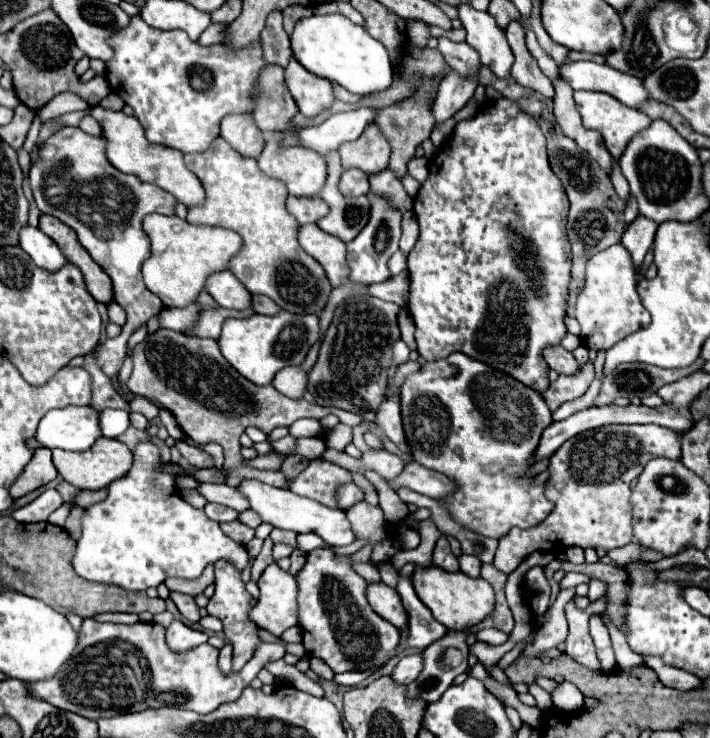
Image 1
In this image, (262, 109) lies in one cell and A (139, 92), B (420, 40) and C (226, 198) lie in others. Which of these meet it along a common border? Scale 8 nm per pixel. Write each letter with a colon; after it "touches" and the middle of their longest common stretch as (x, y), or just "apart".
A: touches (255, 89)
B: apart
C: apart

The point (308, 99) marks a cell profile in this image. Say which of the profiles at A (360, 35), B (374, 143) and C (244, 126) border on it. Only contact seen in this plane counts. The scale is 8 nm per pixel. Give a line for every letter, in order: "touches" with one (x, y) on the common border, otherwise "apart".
A: touches (311, 71)
B: apart
C: apart

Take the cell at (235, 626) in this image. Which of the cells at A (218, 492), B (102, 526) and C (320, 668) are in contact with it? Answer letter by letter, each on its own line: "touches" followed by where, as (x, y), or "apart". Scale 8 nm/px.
A: apart
B: touches (229, 563)
C: apart

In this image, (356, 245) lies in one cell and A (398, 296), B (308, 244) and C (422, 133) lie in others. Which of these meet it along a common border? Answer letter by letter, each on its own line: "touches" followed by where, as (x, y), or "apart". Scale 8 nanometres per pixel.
A: touches (381, 282)
B: touches (345, 261)
C: apart

